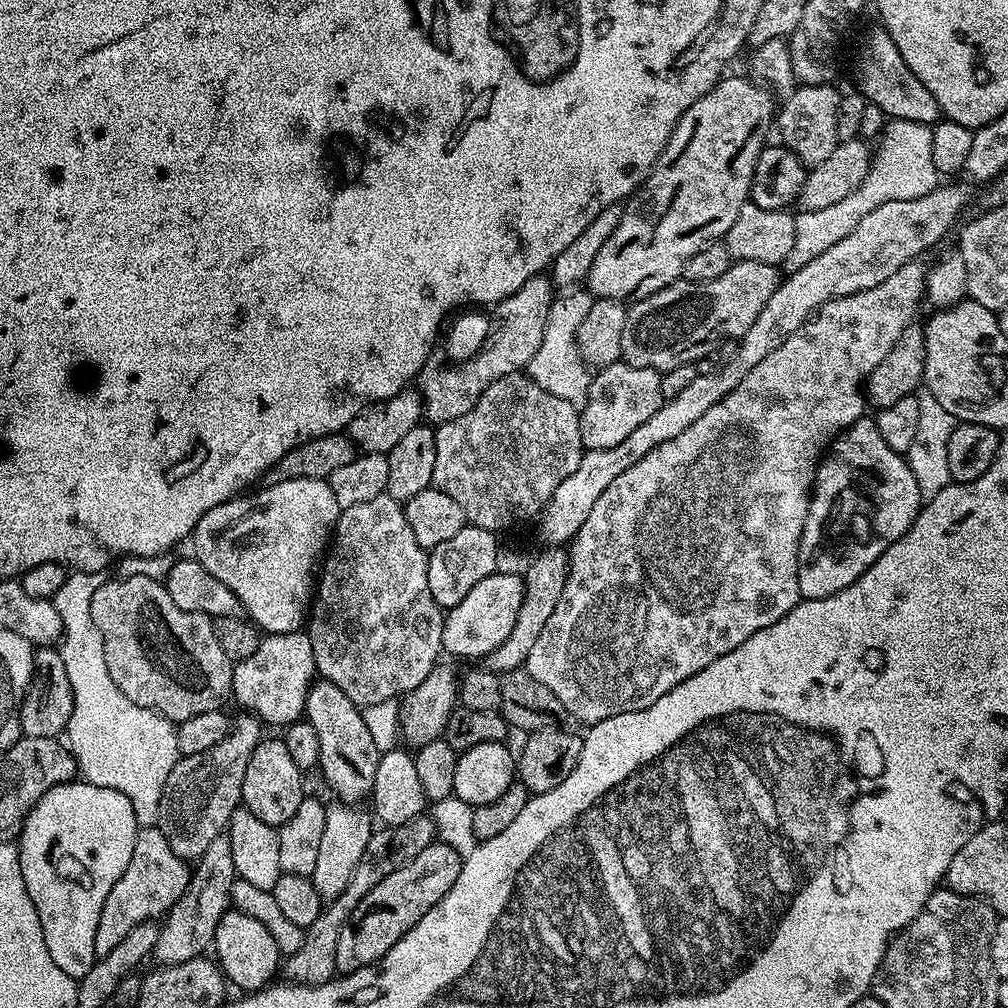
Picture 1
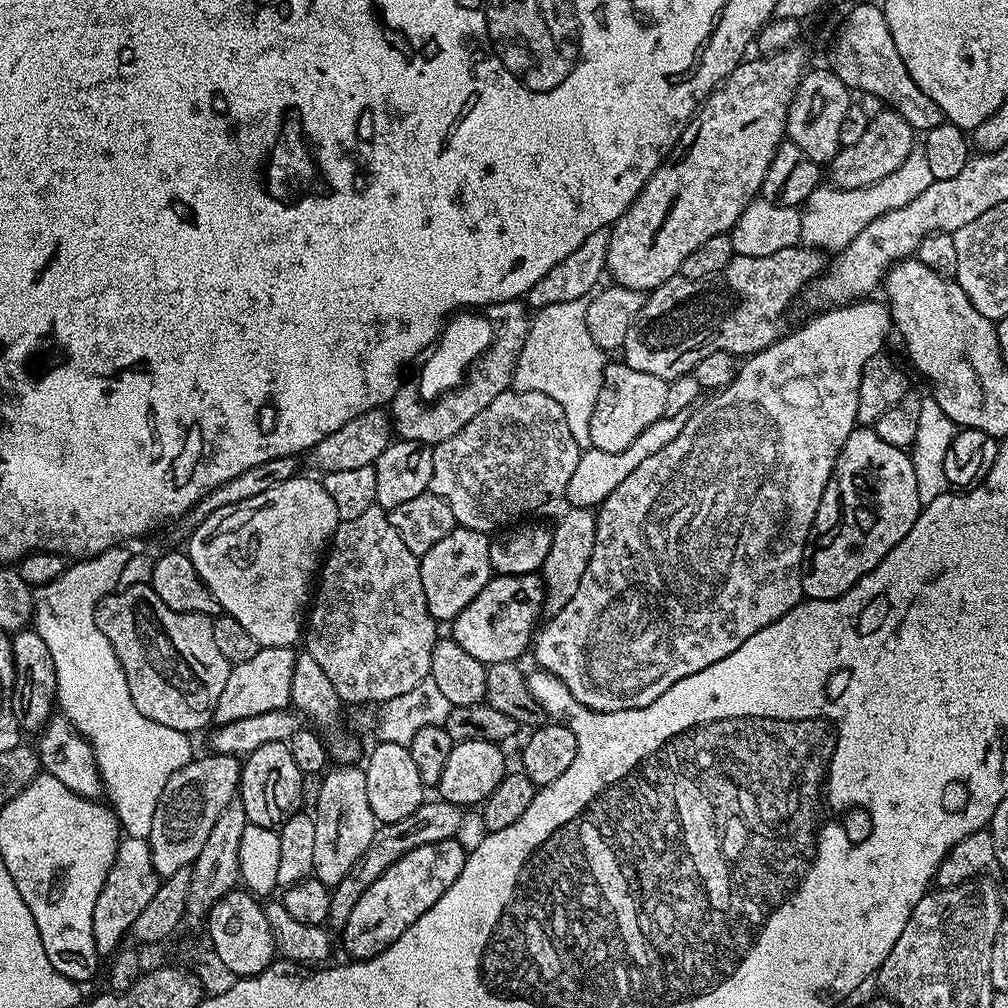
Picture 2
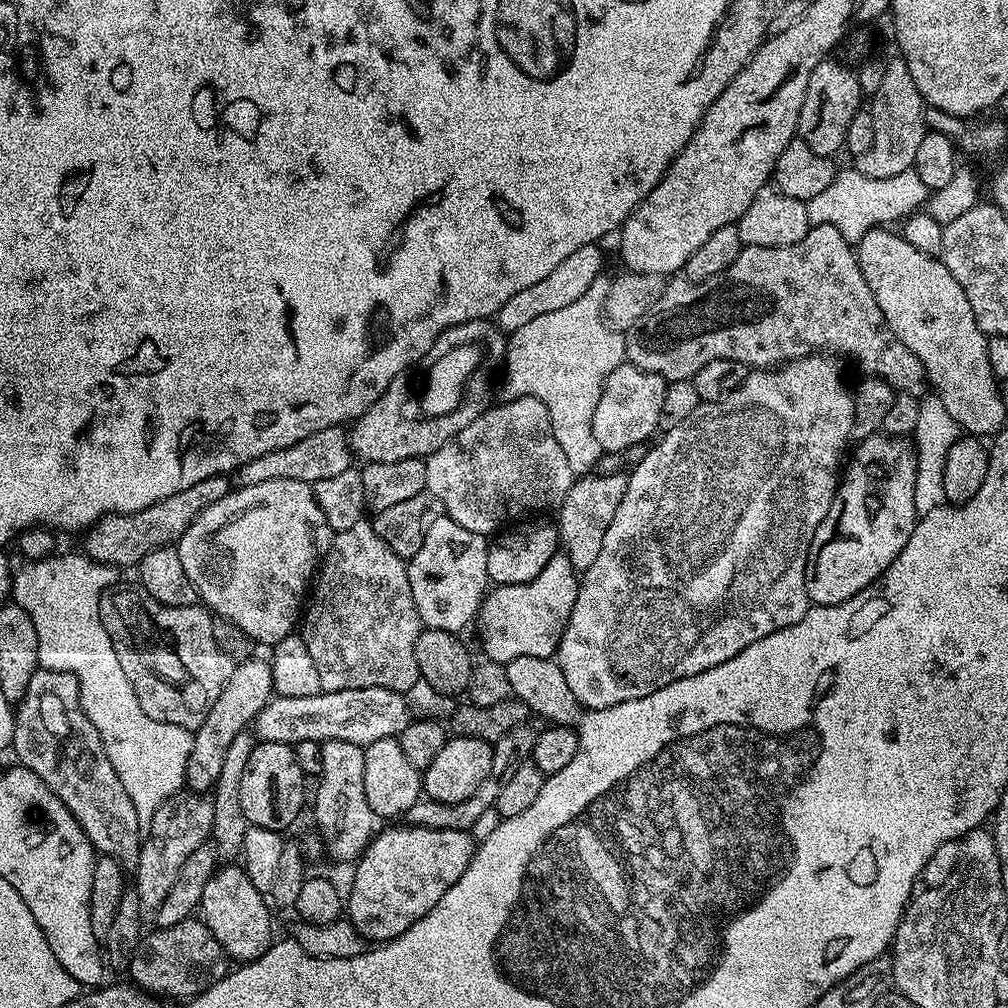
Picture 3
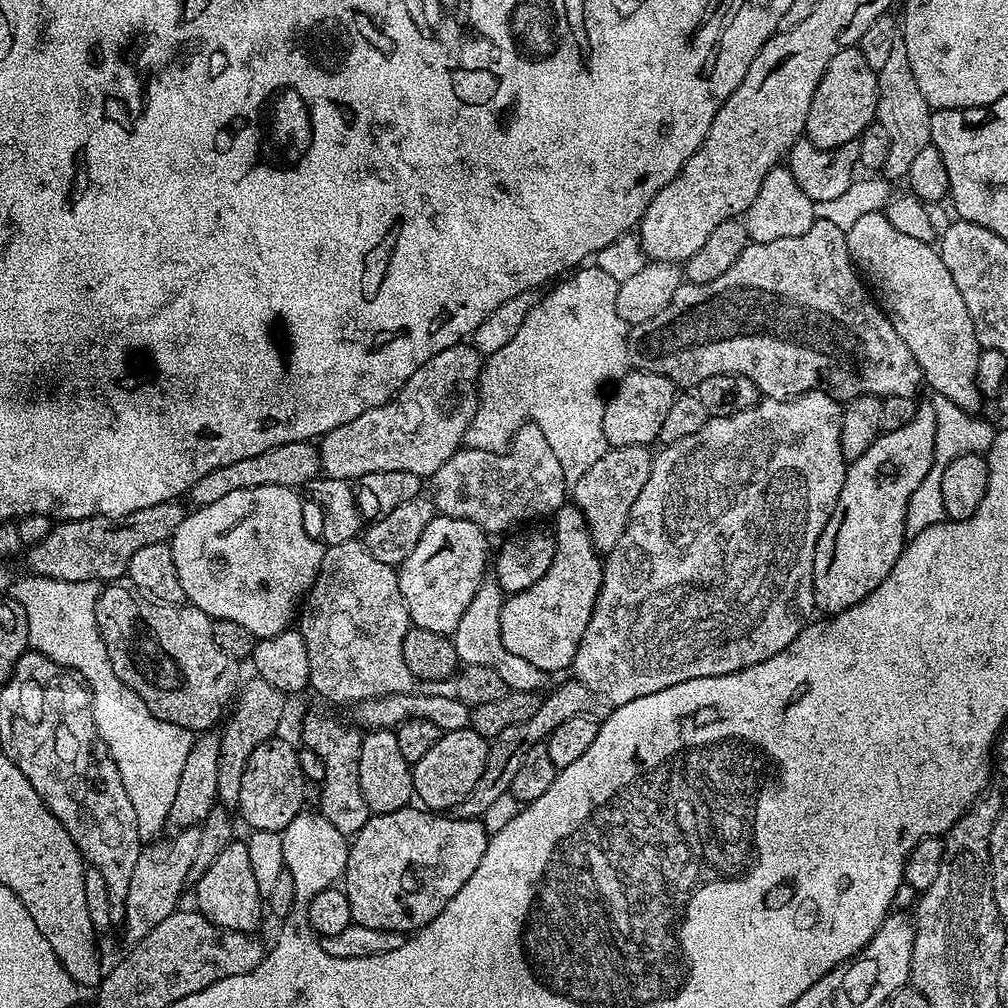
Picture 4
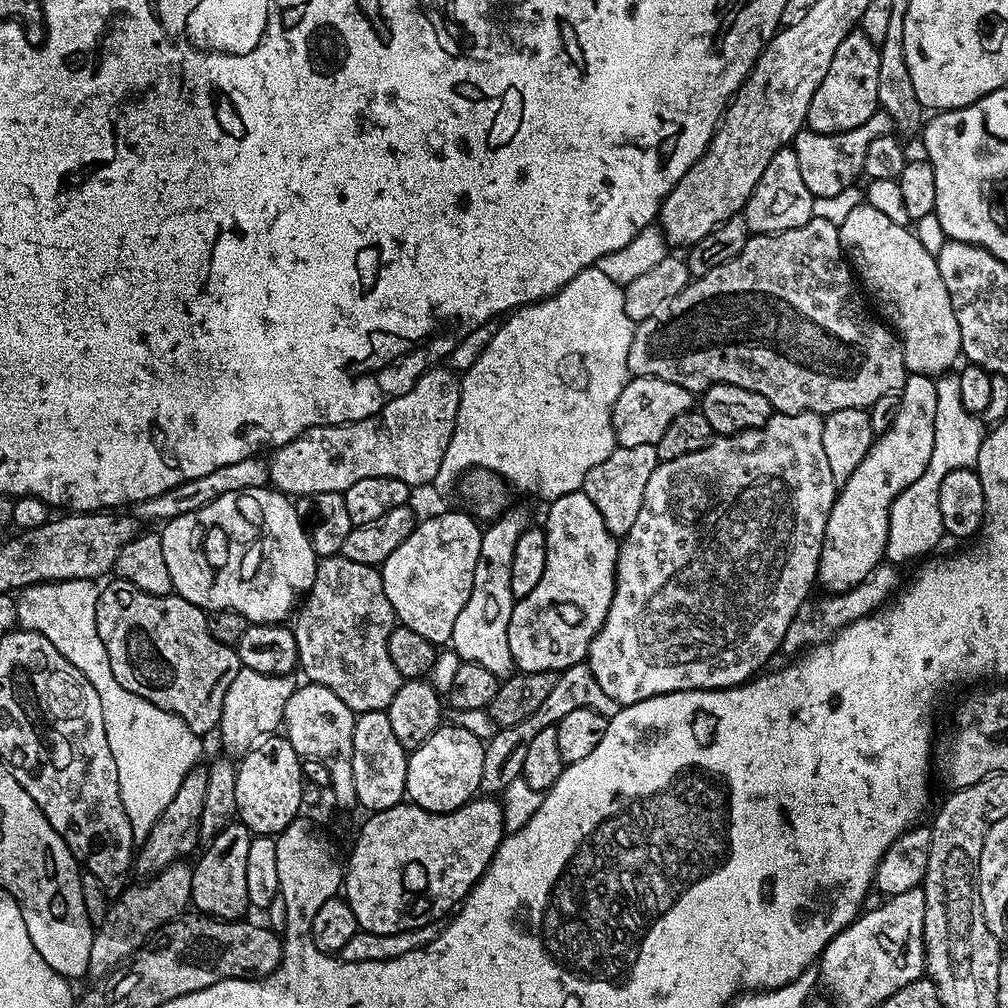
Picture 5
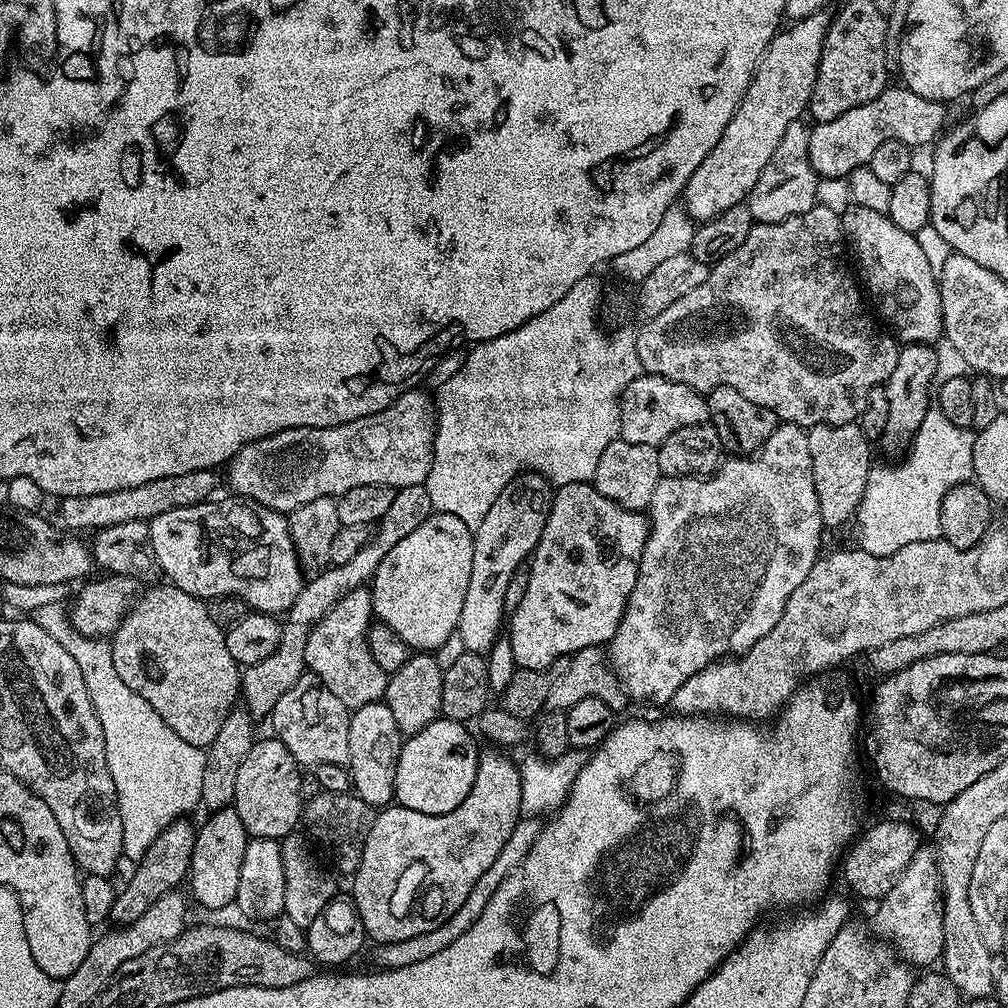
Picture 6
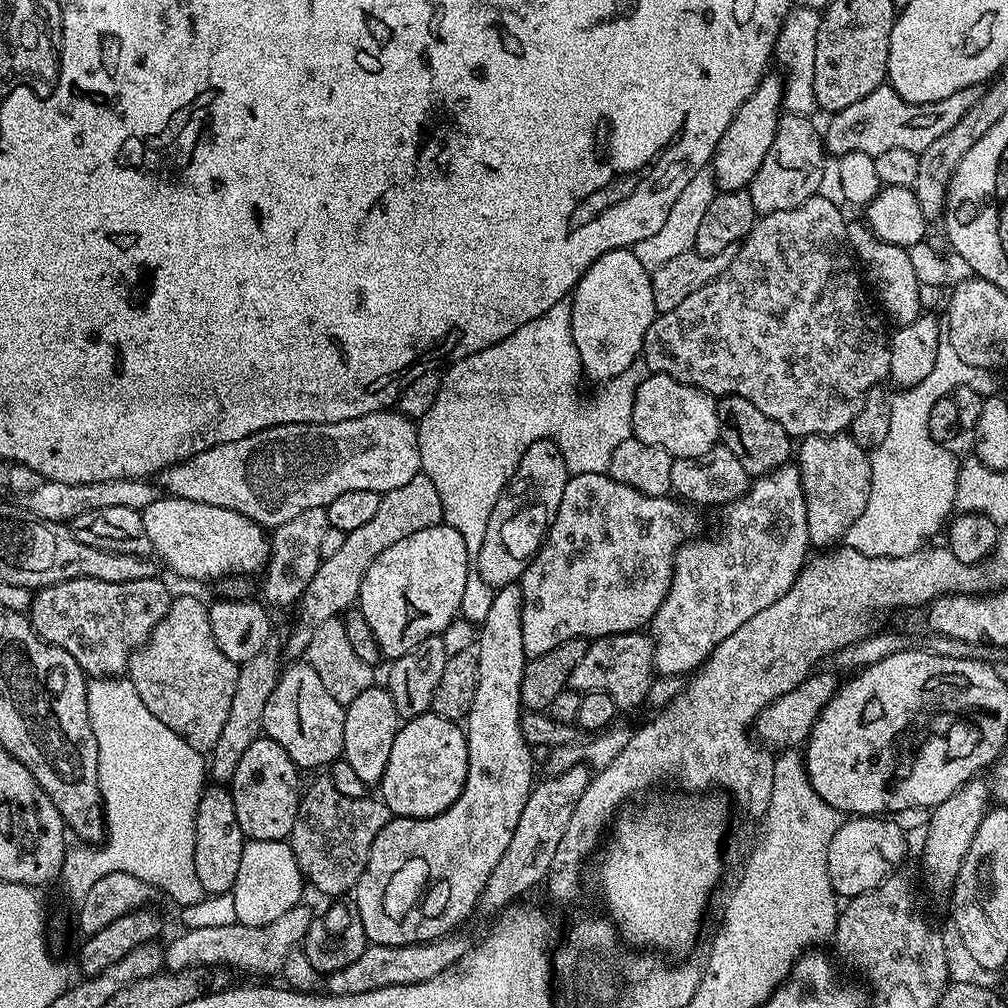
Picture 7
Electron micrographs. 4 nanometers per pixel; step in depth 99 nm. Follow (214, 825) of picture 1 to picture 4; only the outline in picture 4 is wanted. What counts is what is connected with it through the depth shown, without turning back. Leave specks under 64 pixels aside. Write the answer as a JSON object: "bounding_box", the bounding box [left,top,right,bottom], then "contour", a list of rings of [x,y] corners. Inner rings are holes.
{"bounding_box":[122,827,199,942],"contour":[[[199,827],[182,828],[172,835],[176,836],[169,840],[157,838],[140,849],[124,907],[122,931],[128,942],[146,938],[162,918],[170,918],[170,914],[177,911],[179,904],[176,903],[184,892],[184,884],[189,883],[190,866],[194,866],[194,857],[198,855]]]}

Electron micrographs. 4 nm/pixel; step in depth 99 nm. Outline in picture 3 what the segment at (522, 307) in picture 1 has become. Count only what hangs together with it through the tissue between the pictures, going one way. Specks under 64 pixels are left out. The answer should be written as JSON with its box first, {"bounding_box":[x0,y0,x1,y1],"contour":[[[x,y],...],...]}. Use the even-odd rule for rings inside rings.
{"bounding_box":[350,370,494,464],"contour":[[[477,370],[469,378],[464,388],[464,396],[452,413],[442,417],[428,417],[424,416],[420,409],[417,389],[412,389],[408,379],[407,375],[394,378],[386,394],[382,394],[382,398],[378,398],[378,402],[374,402],[374,406],[370,406],[370,410],[366,410],[366,414],[362,414],[360,419],[351,425],[350,447],[359,459],[361,456],[361,461],[373,464],[402,462],[402,458],[427,458],[434,454],[434,450],[446,446],[446,442],[453,440],[459,432],[466,430],[466,426],[470,426],[474,418],[481,416],[494,400],[491,382],[483,376],[483,371]]]}

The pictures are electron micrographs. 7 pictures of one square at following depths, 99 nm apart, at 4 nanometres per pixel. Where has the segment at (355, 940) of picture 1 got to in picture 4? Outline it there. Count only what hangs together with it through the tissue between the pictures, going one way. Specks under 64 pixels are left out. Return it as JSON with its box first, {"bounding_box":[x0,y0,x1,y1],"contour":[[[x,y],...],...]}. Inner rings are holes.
{"bounding_box":[342,806,489,932],"contour":[[[409,806],[381,816],[369,815],[362,830],[355,833],[351,841],[348,865],[342,877],[342,887],[350,898],[352,922],[370,926],[370,930],[419,932],[448,905],[462,886],[466,886],[470,874],[478,870],[478,862],[482,862],[482,854],[486,854],[489,835],[480,820],[458,820],[420,806]]]}

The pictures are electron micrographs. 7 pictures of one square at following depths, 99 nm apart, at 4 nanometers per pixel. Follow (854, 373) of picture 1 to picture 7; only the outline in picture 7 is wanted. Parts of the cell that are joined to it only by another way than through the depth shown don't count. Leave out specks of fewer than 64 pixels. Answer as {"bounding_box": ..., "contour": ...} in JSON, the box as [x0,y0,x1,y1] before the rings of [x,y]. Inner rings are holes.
{"bounding_box":[650,462,810,677],"contour":[[[789,462],[776,468],[773,472],[767,472],[764,476],[755,477],[749,483],[748,491],[738,499],[733,500],[727,505],[724,517],[720,520],[720,533],[712,536],[709,540],[700,540],[701,538],[693,538],[680,545],[676,549],[676,559],[672,570],[672,581],[668,587],[666,598],[662,602],[662,606],[658,606],[658,610],[654,614],[650,625],[650,635],[654,645],[652,654],[652,662],[655,671],[661,676],[678,676],[683,677],[684,672],[693,673],[712,655],[712,651],[719,646],[723,640],[730,638],[730,634],[734,634],[734,630],[738,630],[738,626],[742,626],[746,622],[750,622],[750,618],[754,618],[754,614],[758,614],[762,610],[770,607],[778,598],[782,598],[782,594],[786,594],[786,590],[790,590],[790,586],[794,586],[794,582],[798,578],[798,574],[804,569],[806,561],[810,556],[810,545],[808,543],[808,531],[806,530],[806,498],[802,490],[802,478],[800,477],[799,467],[795,463]]]}

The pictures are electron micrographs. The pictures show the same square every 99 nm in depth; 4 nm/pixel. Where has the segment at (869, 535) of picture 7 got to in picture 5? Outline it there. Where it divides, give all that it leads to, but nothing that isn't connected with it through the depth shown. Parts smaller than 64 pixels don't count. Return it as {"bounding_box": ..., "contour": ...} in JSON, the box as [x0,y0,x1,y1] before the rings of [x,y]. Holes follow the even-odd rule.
{"bounding_box":[885,374,986,566],"contour":[[[944,374],[936,380],[938,390],[938,414],[934,414],[934,454],[930,454],[930,466],[890,506],[890,526],[886,542],[885,557],[893,565],[901,566],[906,560],[914,560],[918,556],[924,558],[946,533],[942,526],[942,510],[938,510],[938,490],[942,486],[942,478],[950,474],[950,470],[975,468],[978,462],[978,450],[982,450],[982,442],[986,435],[986,424],[977,413],[966,410],[962,406],[962,386],[956,374]]]}

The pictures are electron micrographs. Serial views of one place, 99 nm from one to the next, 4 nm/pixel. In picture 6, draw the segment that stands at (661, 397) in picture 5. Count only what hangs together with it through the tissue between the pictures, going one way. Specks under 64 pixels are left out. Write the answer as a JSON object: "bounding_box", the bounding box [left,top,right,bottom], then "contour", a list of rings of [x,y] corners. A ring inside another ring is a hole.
{"bounding_box":[619,374,708,448],"contour":[[[642,374],[626,390],[620,399],[620,434],[619,439],[634,442],[638,446],[656,448],[674,430],[686,426],[698,426],[708,420],[708,402],[701,393],[690,386],[670,382],[661,376]]]}

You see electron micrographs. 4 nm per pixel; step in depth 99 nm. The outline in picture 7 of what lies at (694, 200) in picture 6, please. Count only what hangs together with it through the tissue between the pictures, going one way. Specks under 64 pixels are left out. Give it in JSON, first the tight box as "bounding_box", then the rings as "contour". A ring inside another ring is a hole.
{"bounding_box":[710,74,785,192],"contour":[[[765,74],[760,79],[760,85],[754,90],[754,94],[750,94],[750,98],[742,102],[738,114],[734,114],[734,122],[726,126],[726,134],[722,134],[718,142],[710,168],[719,191],[738,192],[747,189],[754,174],[758,174],[758,166],[762,166],[762,158],[766,158],[766,150],[770,150],[770,142],[774,142],[774,134],[782,115],[785,81],[779,75],[772,75]]]}

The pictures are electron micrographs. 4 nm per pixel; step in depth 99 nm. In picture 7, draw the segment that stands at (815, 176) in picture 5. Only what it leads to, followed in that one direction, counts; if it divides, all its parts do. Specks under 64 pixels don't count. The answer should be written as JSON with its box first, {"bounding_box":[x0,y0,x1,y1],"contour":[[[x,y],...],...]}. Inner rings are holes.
{"bounding_box":[822,82,981,157],"contour":[[[885,82],[874,94],[866,94],[859,102],[846,106],[846,110],[831,113],[828,129],[822,132],[825,149],[833,157],[865,152],[876,157],[886,150],[910,150],[919,154],[926,150],[930,142],[935,142],[946,130],[951,130],[962,116],[978,102],[981,89],[979,87],[957,90],[950,98],[942,98],[938,102],[915,104],[906,102],[895,92],[892,85]]]}

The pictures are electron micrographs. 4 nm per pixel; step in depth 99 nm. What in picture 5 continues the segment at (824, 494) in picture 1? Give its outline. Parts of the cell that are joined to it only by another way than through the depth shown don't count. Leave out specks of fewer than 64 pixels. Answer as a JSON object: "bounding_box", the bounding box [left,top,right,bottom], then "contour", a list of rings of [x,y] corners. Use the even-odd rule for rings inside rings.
{"bounding_box":[816,375,938,593],"contour":[[[909,375],[908,381],[899,393],[900,405],[898,414],[890,426],[890,430],[879,433],[873,439],[870,450],[862,462],[858,462],[858,470],[850,474],[839,485],[834,506],[828,511],[824,545],[820,555],[820,565],[816,571],[819,583],[828,587],[829,593],[845,592],[858,586],[885,559],[884,551],[888,541],[890,526],[890,506],[930,466],[930,454],[934,454],[934,414],[938,414],[938,390],[936,380],[931,376]]]}

